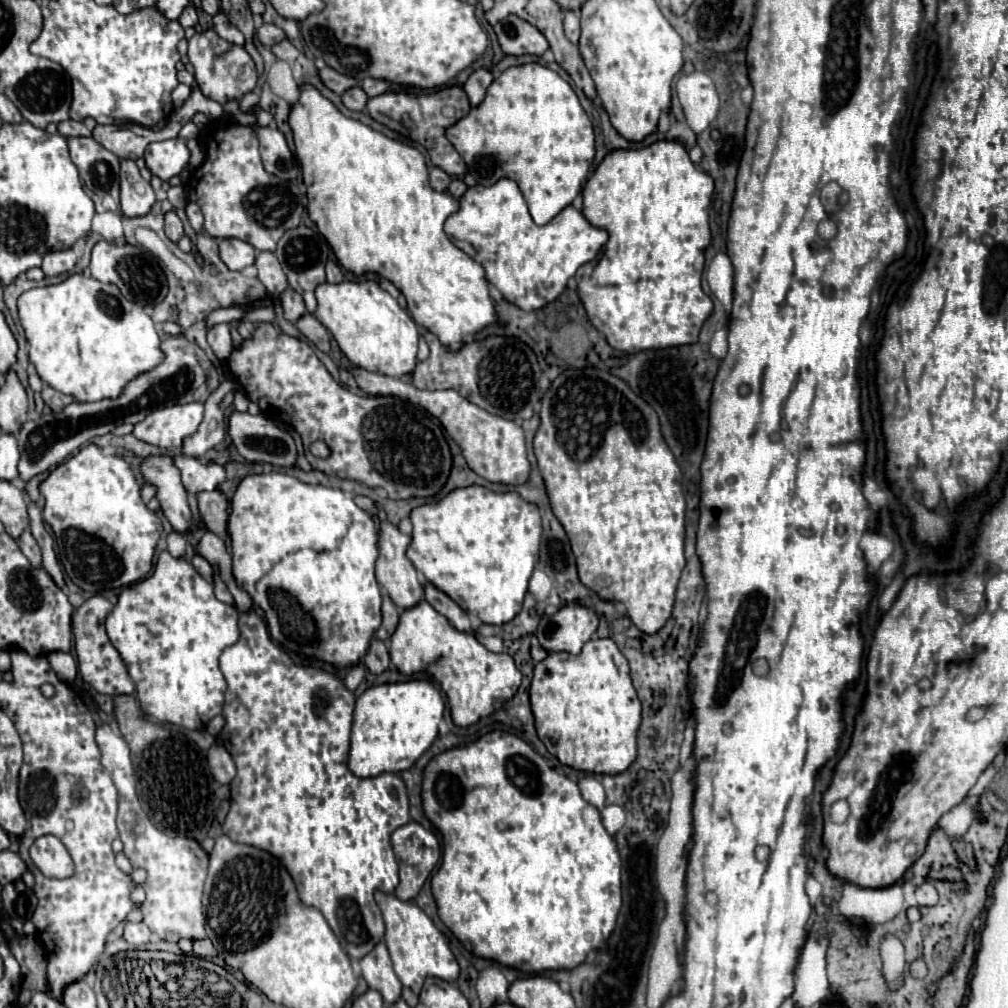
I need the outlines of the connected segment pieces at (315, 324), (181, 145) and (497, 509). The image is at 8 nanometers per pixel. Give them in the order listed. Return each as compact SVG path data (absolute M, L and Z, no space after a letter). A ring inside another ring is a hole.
M305 313L299 321L297 321L297 327L299 331L315 343L317 349L321 349L323 353L329 353L331 349L331 337L329 337L329 331L311 315L311 313Z
M181 139L149 143L145 149L145 163L153 175L161 181L169 181L173 175L179 175L189 161L189 149Z
M469 485L451 491L437 503L421 505L411 511L413 541L407 557L425 579L443 593L447 593L461 609L475 611L483 623L503 625L511 621L523 603L529 577L535 569L535 555L539 555L541 515L535 503L525 501L519 493L497 493L481 485Z

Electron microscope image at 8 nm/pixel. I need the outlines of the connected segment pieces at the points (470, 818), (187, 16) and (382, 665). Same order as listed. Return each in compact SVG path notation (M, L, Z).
M491 731L481 739L443 751L433 757L423 769L423 785L421 785L421 805L427 819L441 831L443 835L443 863L432 879L431 888L435 895L441 921L453 931L453 935L463 943L463 947L479 957L493 959L501 965L515 967L525 971L527 975L555 969L575 969L581 965L591 949L599 949L605 945L605 939L615 929L615 921L621 909L621 859L617 853L617 843L607 835L597 807L589 805L579 791L579 785L565 775L559 775L539 753L531 749L523 739L507 733L507 731Z
M187 5L185 9L183 9L183 13L179 15L179 19L177 19L185 29L187 27L193 27L195 23L197 23L197 11L195 11L195 7L193 5Z
M371 639L369 649L367 649L365 657L363 657L363 663L365 663L365 667L367 667L371 673L375 673L375 675L379 675L379 673L383 673L385 669L389 669L387 643L381 641L381 639Z

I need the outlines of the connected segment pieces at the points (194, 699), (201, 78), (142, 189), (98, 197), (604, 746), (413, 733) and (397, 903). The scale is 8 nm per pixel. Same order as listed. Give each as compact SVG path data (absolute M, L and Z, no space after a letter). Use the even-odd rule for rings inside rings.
M161 551L149 577L125 587L119 603L105 619L107 635L135 681L141 711L161 723L173 723L183 729L203 729L209 719L221 713L225 697L225 677L219 669L219 655L225 647L239 639L239 611L215 599L213 585L205 581L187 559L175 559L169 551Z
M213 29L195 33L189 39L187 57L195 69L195 83L201 89L201 93L221 105L243 97L245 93L253 91L257 85L257 69L255 69L251 55L245 51L245 47L233 45L233 43L217 37L217 33Z
M133 159L121 161L121 213L125 217L139 217L149 213L155 203L155 191L139 173Z
M67 137L71 161L79 169L81 183L87 191L87 195L95 203L95 211L113 211L119 213L119 157L109 153L103 145L99 145L93 137Z
M591 639L579 655L549 653L535 665L529 695L537 735L563 765L613 775L635 761L641 701L629 677L629 663L613 639Z
M427 679L369 687L357 699L353 711L349 769L357 777L375 777L379 773L399 773L409 769L435 741L441 717L441 693Z
M375 893L375 901L383 913L385 921L385 945L389 949L395 975L403 983L403 987L409 987L413 993L419 993L423 987L423 981L427 975L441 977L445 981L455 981L459 977L459 965L445 943L445 937L441 931L433 925L433 921L411 901L401 901L393 893Z

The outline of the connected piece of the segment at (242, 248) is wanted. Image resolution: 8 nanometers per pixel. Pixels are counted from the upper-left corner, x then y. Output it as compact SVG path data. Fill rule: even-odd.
M221 239L219 241L219 253L225 265L233 271L241 271L255 263L257 249L241 239Z

